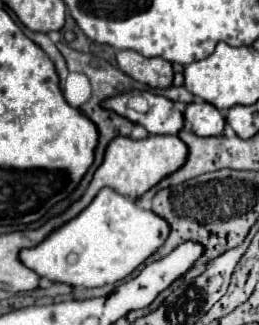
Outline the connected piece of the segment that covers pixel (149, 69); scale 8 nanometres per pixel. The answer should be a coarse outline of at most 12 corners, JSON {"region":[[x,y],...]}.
{"region":[[119,50],[119,68],[137,82],[159,90],[173,86],[173,66]]}

